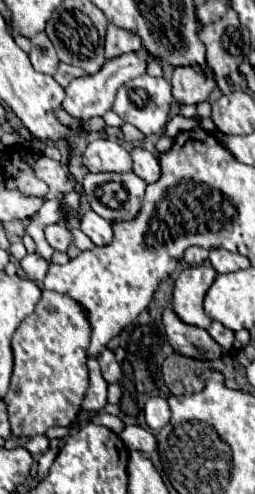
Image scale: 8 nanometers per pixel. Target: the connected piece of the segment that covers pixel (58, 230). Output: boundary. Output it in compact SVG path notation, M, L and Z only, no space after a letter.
M50 224L44 228L44 234L46 234L46 240L48 244L54 248L54 250L66 252L66 248L72 244L72 234L66 226L62 224Z

